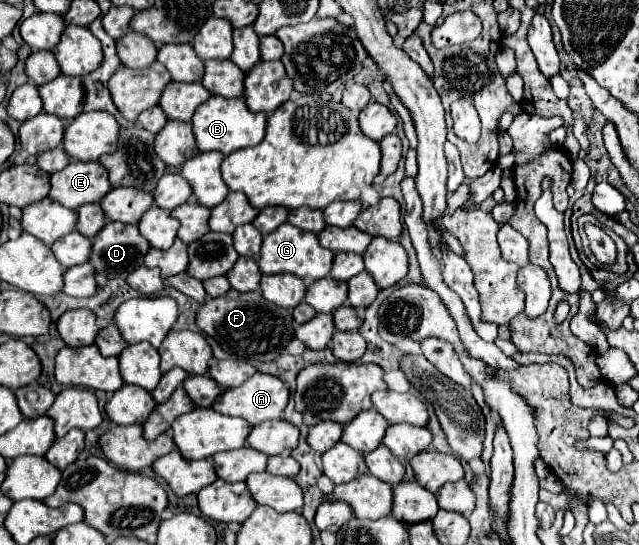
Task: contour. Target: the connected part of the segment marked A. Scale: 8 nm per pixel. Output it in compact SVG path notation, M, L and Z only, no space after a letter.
M257 372L241 386L225 390L223 396L219 394L213 404L213 410L227 416L239 416L251 426L255 426L265 420L281 418L287 400L289 390L279 378Z

